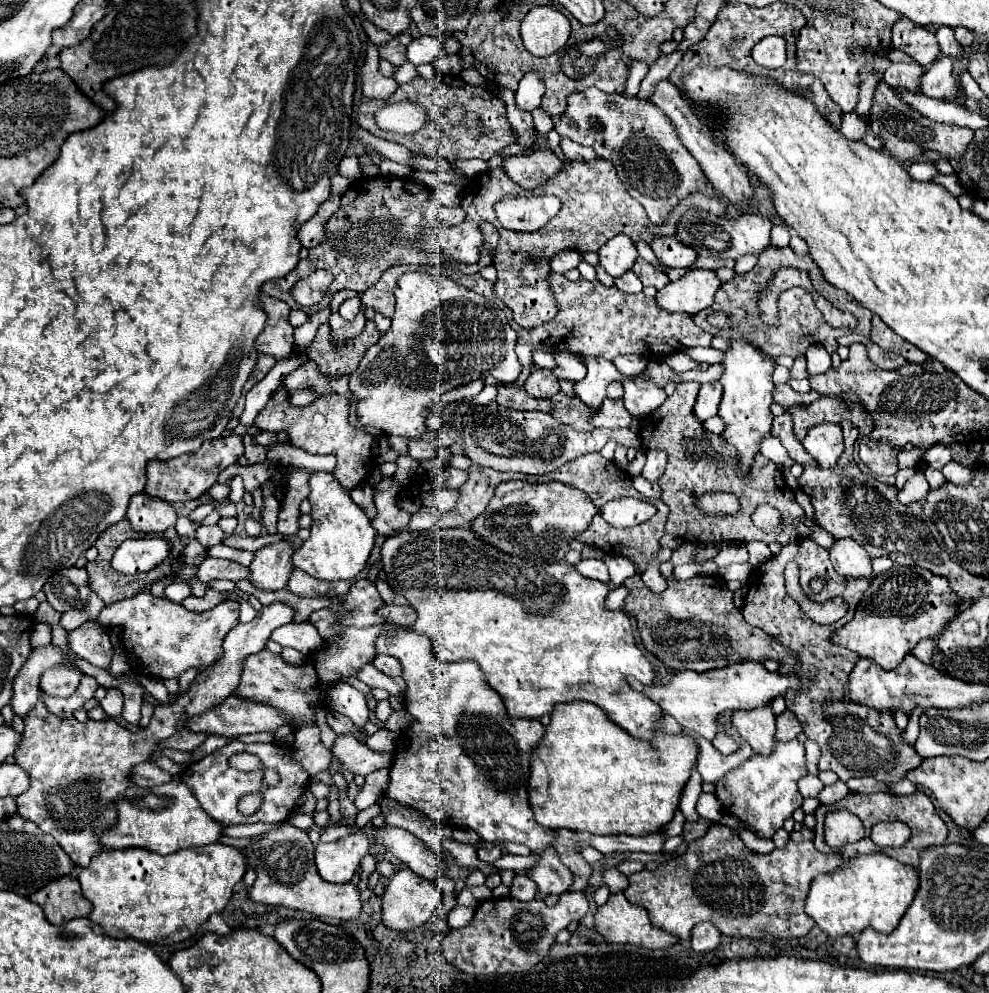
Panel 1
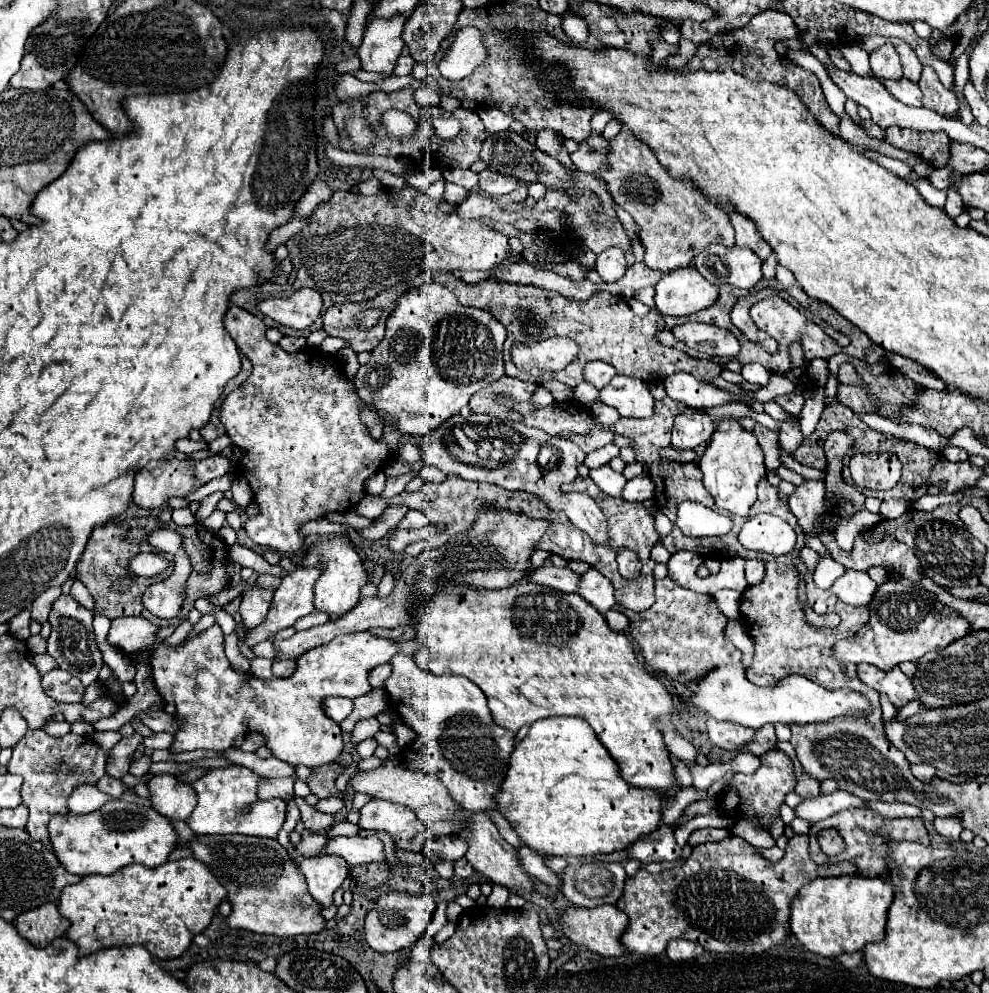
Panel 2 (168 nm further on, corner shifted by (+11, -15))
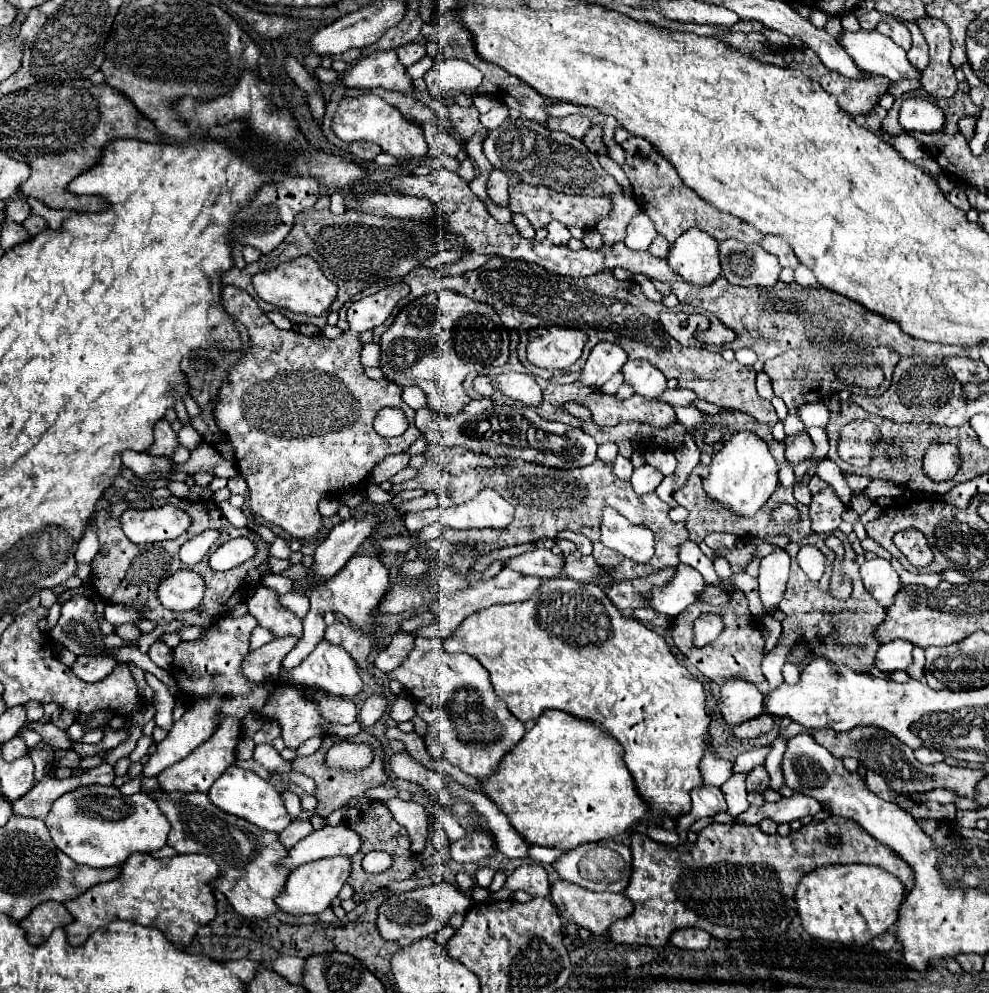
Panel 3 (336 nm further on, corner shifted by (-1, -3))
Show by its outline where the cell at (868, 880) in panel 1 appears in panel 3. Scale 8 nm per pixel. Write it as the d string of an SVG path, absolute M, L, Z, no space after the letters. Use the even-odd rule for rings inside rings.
M827 865L807 873L795 891L797 913L803 929L815 937L837 943L869 943L875 935L885 933L897 919L905 887L891 873L871 865Z

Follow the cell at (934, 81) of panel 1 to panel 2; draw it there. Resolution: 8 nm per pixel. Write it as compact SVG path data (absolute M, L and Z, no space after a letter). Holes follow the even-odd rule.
M871 73L873 79L877 79L879 83L883 83L883 87L887 87L887 91L891 91L891 95L895 95L895 99L899 99L905 105L911 107L921 107L921 89L917 83L901 77L901 79L879 79Z

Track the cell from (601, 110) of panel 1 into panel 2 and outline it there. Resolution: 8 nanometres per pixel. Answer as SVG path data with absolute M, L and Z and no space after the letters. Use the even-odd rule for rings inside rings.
M621 129L611 141L591 133L581 143L579 151L571 153L571 161L577 171L591 171L605 179L611 197L633 217L639 227L639 241L645 247L647 267L659 271L685 267L711 243L725 247L735 245L731 217L723 209L711 205L691 181L671 177L647 145L629 129Z

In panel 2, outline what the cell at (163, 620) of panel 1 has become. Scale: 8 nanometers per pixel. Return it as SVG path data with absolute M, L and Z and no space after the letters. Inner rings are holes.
M117 617L111 621L107 641L127 655L139 655L139 651L153 647L151 669L157 691L165 703L175 705L175 717L179 731L173 735L169 747L171 753L211 749L225 751L233 747L239 735L249 731L265 737L265 747L273 757L291 763L319 767L333 763L343 751L343 739L339 725L325 715L321 703L329 695L359 697L373 687L367 675L373 667L389 663L395 653L417 655L419 641L391 641L373 637L371 633L339 635L331 643L313 647L297 659L297 669L285 679L257 679L251 673L233 671L223 651L223 633L217 625L199 633L183 647L163 647L155 639L159 627L143 617Z

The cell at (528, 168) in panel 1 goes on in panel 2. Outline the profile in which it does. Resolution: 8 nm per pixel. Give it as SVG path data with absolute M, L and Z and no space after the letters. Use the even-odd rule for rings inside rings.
M481 171L479 173L479 189L487 195L487 197L501 197L501 195L509 195L517 185L515 177L509 175L501 175L495 171Z

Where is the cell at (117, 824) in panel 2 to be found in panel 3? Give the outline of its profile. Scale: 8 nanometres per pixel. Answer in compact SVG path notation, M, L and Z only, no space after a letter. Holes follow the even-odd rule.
M87 785L87 787L79 787L75 791L69 791L69 793L61 795L53 803L51 815L47 815L45 825L51 831L51 837L53 837L55 845L63 853L69 855L75 863L81 863L81 865L87 865L87 867L117 867L135 851L151 853L151 851L163 849L167 845L167 835L169 835L169 829L171 829L165 813L159 809L159 805L153 797L149 797L147 793L135 793L135 795L125 797L113 785L109 785L109 787Z

